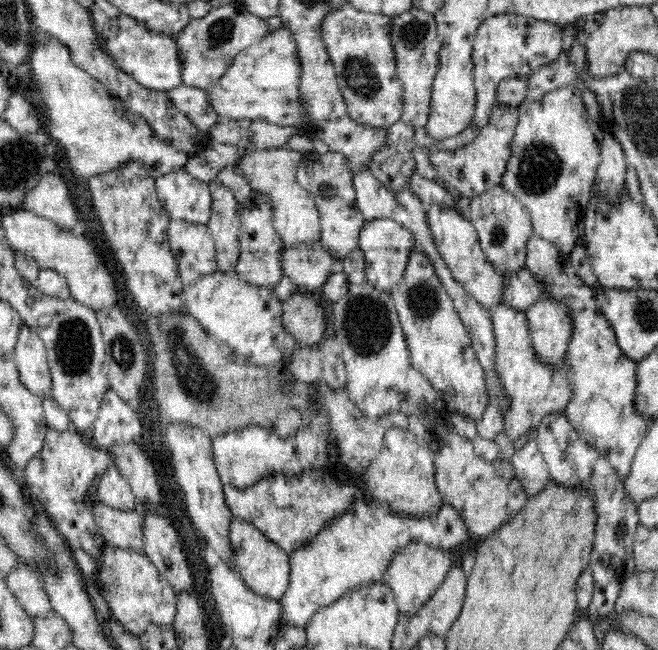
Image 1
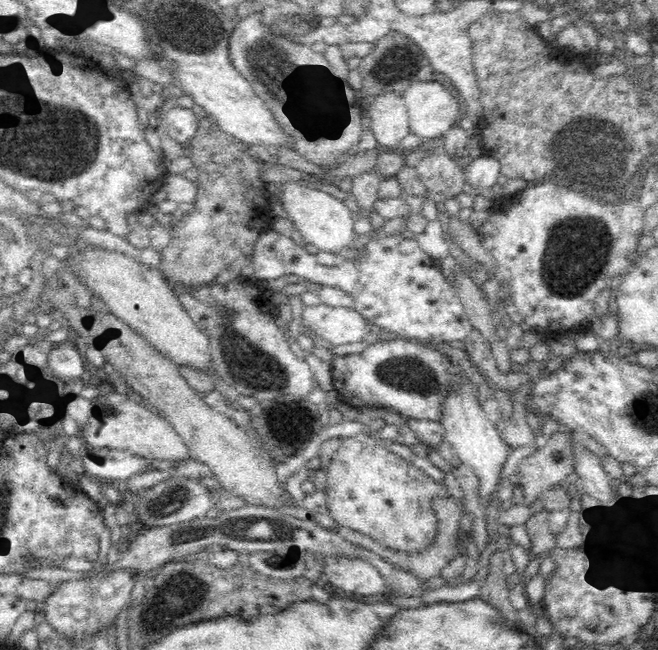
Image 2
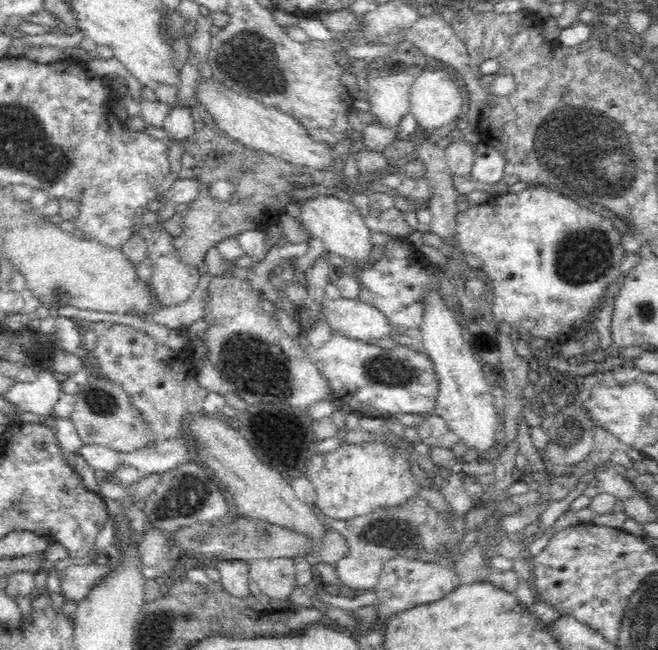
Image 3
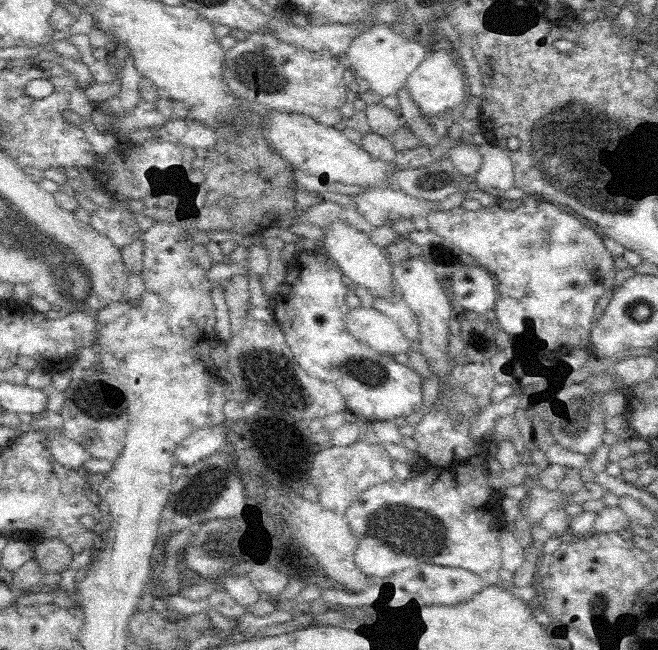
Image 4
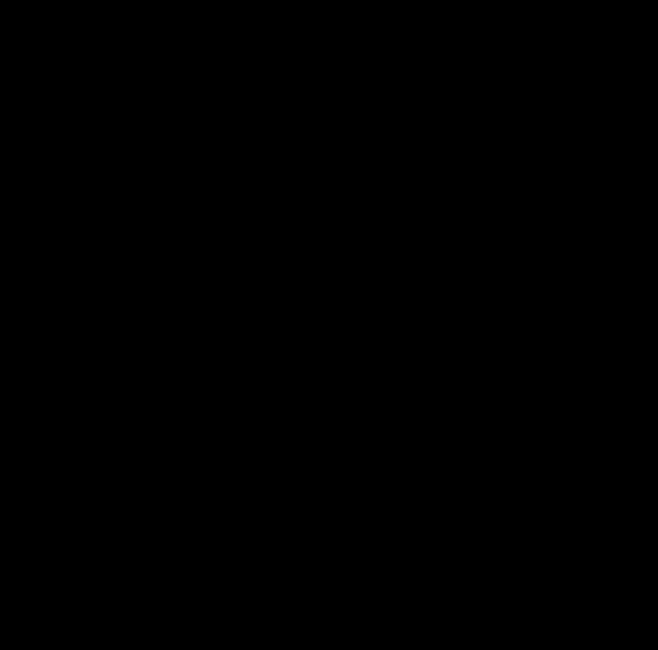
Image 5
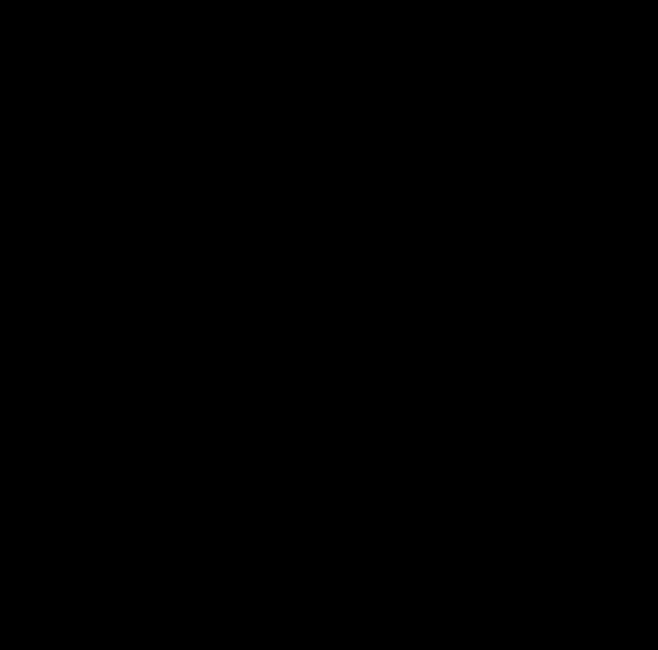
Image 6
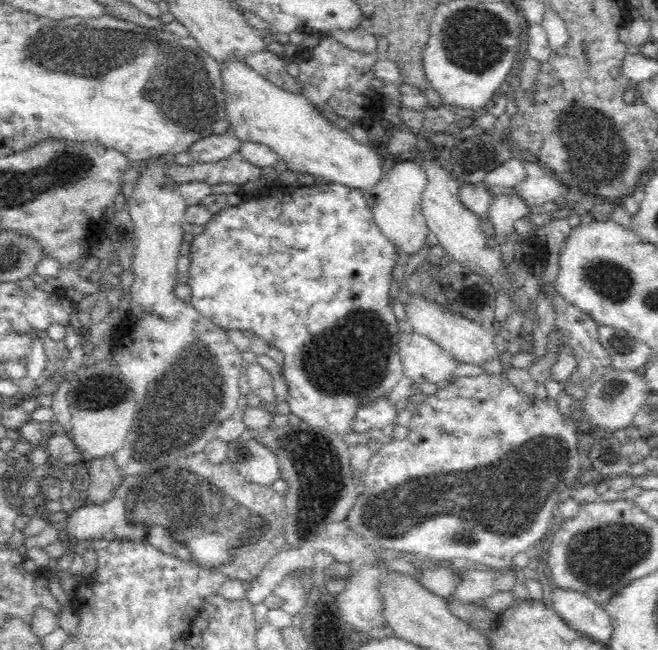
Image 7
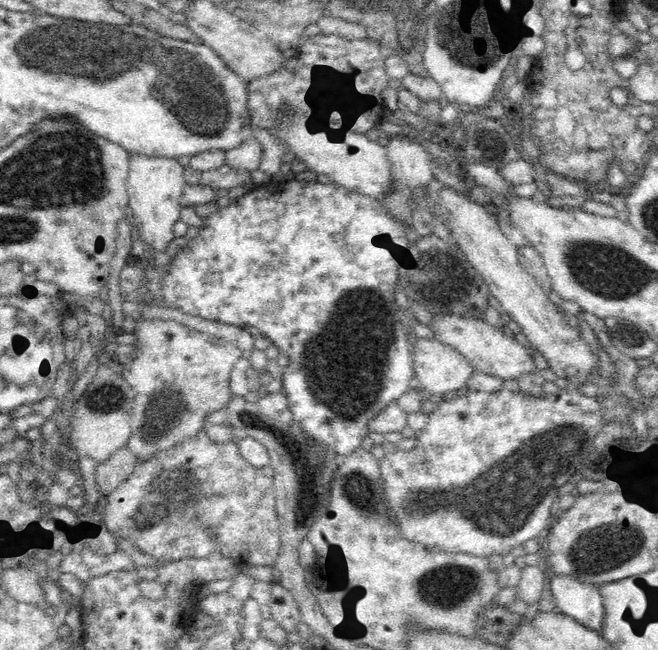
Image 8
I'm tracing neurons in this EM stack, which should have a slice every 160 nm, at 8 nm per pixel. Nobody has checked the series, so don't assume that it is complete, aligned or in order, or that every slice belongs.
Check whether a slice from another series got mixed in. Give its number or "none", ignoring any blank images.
1

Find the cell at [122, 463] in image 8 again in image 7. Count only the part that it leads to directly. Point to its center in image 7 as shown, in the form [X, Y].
[105, 479]

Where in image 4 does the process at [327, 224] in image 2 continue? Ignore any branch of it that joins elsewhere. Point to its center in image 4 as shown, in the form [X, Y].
[353, 254]

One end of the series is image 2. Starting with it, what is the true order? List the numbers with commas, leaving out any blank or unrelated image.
2, 3, 4, 7, 8

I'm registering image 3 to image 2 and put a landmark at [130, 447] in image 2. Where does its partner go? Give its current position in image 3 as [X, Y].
[129, 445]

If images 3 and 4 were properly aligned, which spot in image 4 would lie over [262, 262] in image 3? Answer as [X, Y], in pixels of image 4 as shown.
[259, 273]

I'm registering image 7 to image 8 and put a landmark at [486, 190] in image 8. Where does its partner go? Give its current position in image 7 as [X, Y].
[489, 195]

